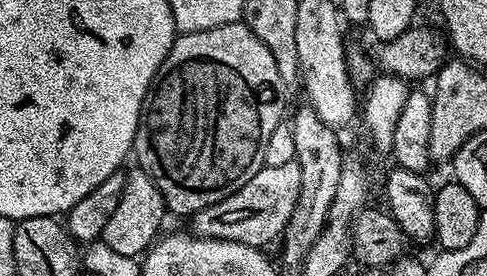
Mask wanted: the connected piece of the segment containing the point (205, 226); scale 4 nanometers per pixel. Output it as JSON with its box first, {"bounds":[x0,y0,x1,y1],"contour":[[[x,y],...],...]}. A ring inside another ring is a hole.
{"bounds":[191,161,301,248],"contour":[[[293,161],[286,165],[263,166],[258,173],[254,173],[254,177],[250,177],[250,181],[246,181],[246,185],[242,185],[242,189],[191,216],[191,230],[207,239],[225,239],[251,247],[267,248],[267,243],[275,244],[283,236],[294,213],[294,205],[298,205],[301,189],[299,163]]]}

